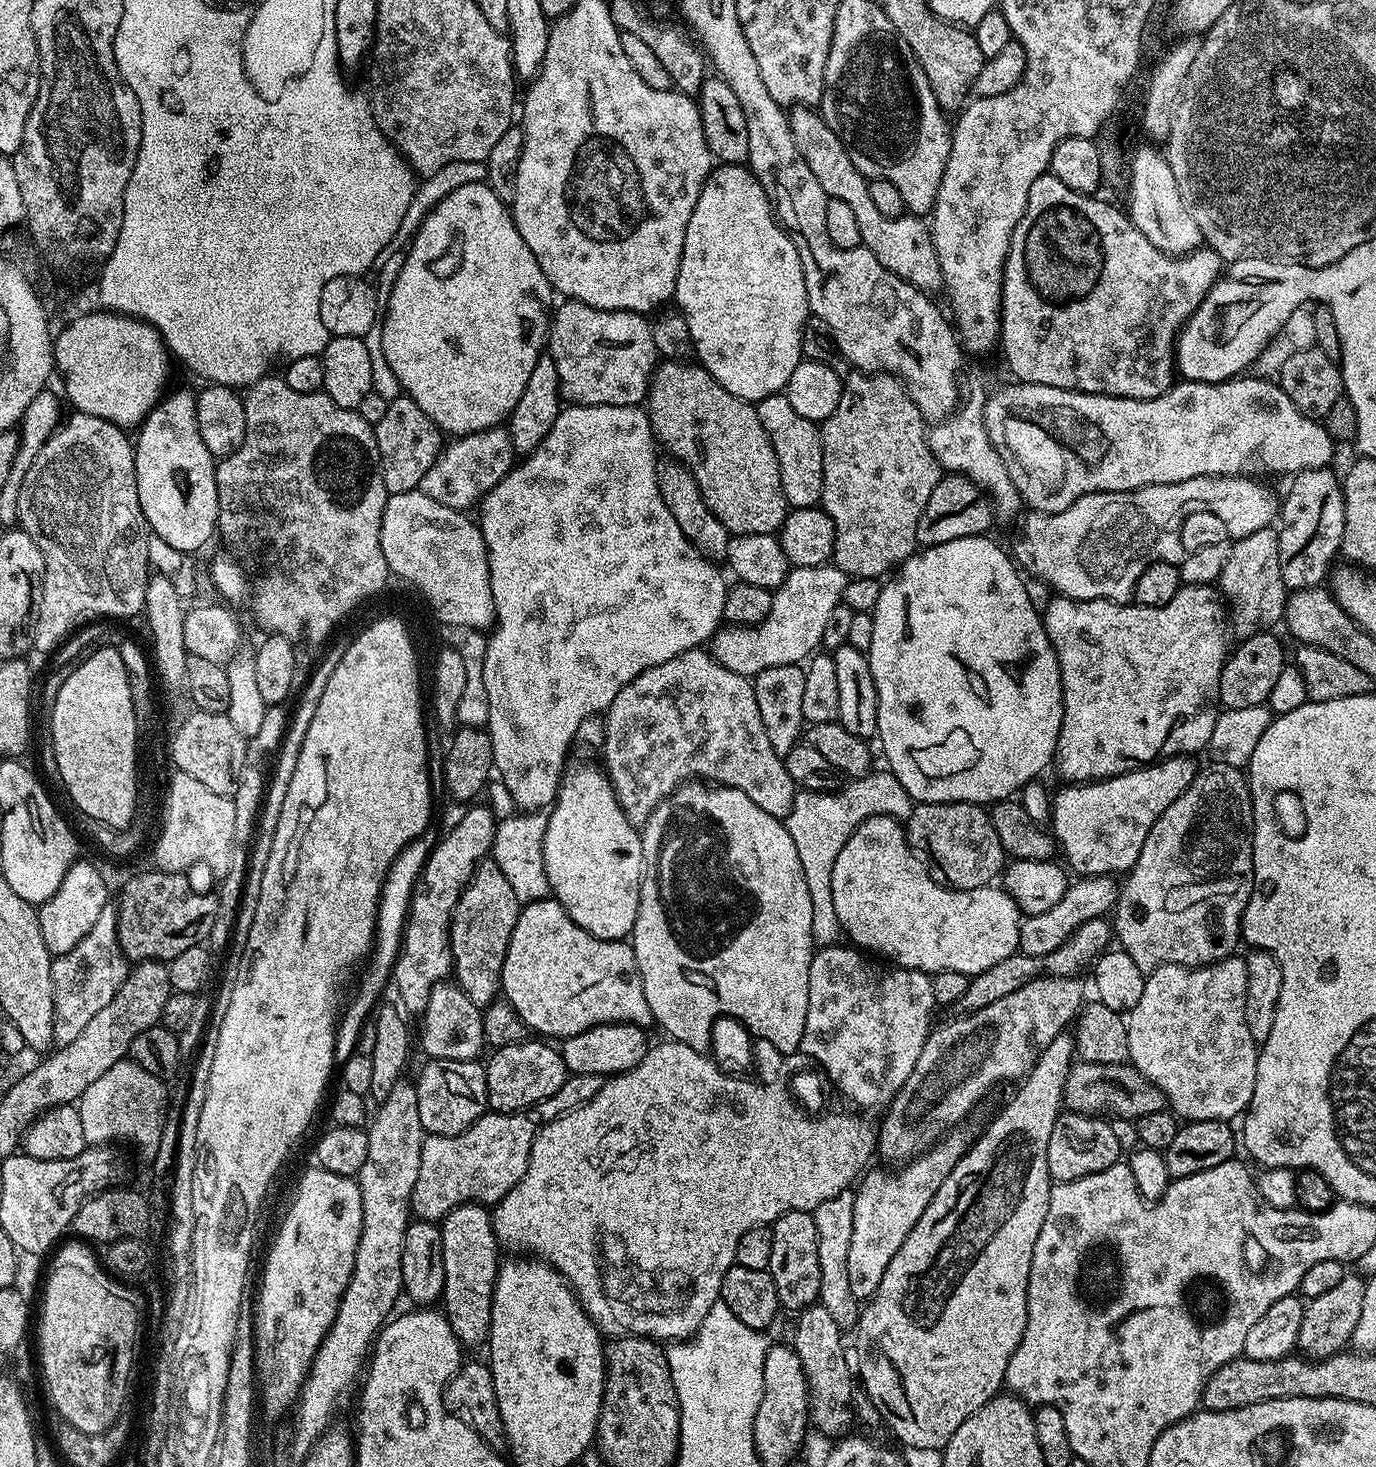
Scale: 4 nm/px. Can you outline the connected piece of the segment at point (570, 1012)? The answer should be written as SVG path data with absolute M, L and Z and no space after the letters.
M555 898L535 900L521 907L502 966L500 992L525 1027L544 1038L567 1038L582 1034L582 1030L590 1030L599 1024L636 1024L645 1030L651 1029L654 1024L632 958L631 943L594 938L594 934L582 930L572 921L570 914L566 914Z

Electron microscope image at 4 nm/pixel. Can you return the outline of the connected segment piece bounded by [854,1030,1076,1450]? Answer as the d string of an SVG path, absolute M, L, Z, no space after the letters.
M1065 1030L1057 1034L1044 1049L1040 1051L1035 1064L1029 1069L1026 1076L1019 1081L1020 1089L1012 1096L1012 1101L1001 1110L996 1116L996 1121L981 1134L976 1140L976 1145L969 1147L965 1151L964 1156L954 1166L954 1170L950 1170L950 1174L946 1178L946 1182L942 1182L942 1186L938 1186L938 1194L934 1194L934 1198L930 1198L930 1206L926 1206L926 1210L922 1210L922 1218L918 1218L918 1222L914 1226L914 1230L910 1230L910 1234L906 1234L906 1242L902 1242L902 1247L898 1250L898 1254L894 1254L894 1258L890 1258L890 1266L886 1266L886 1274L882 1274L882 1282L878 1282L878 1290L872 1295L871 1300L867 1301L861 1307L860 1318L856 1322L854 1335L856 1335L856 1360L860 1363L860 1372L858 1368L859 1383L864 1383L864 1392L872 1399L874 1407L880 1411L882 1419L888 1423L888 1428L905 1444L908 1448L936 1448L942 1450L950 1442L950 1438L954 1434L954 1430L958 1430L958 1426L962 1426L962 1422L966 1422L966 1418L970 1418L970 1414L977 1412L982 1406L986 1406L986 1402L990 1402L996 1395L1005 1387L1004 1375L1006 1374L1006 1366L1010 1366L1010 1358L1014 1354L1014 1350L1018 1350L1018 1342L1022 1342L1022 1334L1026 1330L1026 1314L1028 1313L1028 1283L1030 1282L1030 1262L1034 1258L1034 1242L1038 1242L1038 1234L1042 1234L1042 1222L1046 1222L1046 1210L1050 1206L1050 1190L1053 1186L1053 1179L1048 1174L1048 1163L1046 1162L1046 1150L1050 1146L1050 1130L1054 1130L1054 1122L1060 1117L1062 1105L1064 1103L1064 1087L1066 1086L1067 1075L1069 1074L1076 1056L1076 1042L1071 1031Z

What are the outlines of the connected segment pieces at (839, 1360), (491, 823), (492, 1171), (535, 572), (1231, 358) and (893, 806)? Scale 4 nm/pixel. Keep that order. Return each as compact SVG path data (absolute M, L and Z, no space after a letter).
M819 1302L799 1311L799 1316L794 1328L792 1347L801 1360L803 1371L808 1386L808 1418L813 1429L817 1428L824 1436L843 1438L853 1431L852 1428L852 1386L856 1384L854 1372L844 1354L842 1344L842 1329L837 1326L834 1318L827 1313L826 1308Z
M469 807L462 822L447 829L437 839L413 886L400 952L390 977L391 983L396 983L396 992L401 1000L399 1003L405 1013L423 1013L434 986L447 981L452 972L452 943L448 941L448 927L452 925L452 915L464 887L472 881L480 861L491 853L498 823L498 817L491 807L483 807Z
M598 1074L569 1075L558 1094L523 1112L489 1110L457 1136L425 1135L418 1182L414 1182L412 1191L411 1215L417 1220L439 1222L460 1204L479 1202L495 1206L526 1174L532 1143L545 1121L557 1120L569 1108L590 1102L604 1082L605 1077Z
M572 404L565 407L558 414L558 418L554 422L554 426L550 430L550 434L546 434L542 438L542 442L532 452L527 453L523 457L524 460L515 465L511 472L505 474L502 482L498 482L494 488L491 488L478 505L480 518L478 517L478 525L481 530L482 538L485 540L486 550L488 551L489 572L490 572L490 590L493 591L494 606L496 607L495 625L491 629L488 636L488 645L486 646L486 658L484 659L484 681L486 682L486 694L490 698L490 714L486 731L490 742L492 743L492 763L497 773L501 772L502 782L506 786L506 790L510 792L510 798L516 804L517 809L524 812L538 812L547 809L549 805L555 801L556 791L560 788L560 781L566 771L566 763L564 759L569 759L570 749L575 738L575 731L578 730L579 723L587 716L594 716L603 713L614 702L614 698L618 698L618 690L622 690L622 686L626 686L630 682L634 682L634 678L638 678L638 674L642 674L646 670L650 670L654 666L658 666L662 662L670 662L670 658L674 658L683 652L690 652L701 647L703 642L711 641L712 635L715 634L717 628L721 627L724 620L724 607L726 606L726 594L728 593L729 581L724 581L724 576L719 572L717 565L711 560L707 560L700 551L692 545L686 538L686 534L682 534L682 526L678 526L678 522L674 522L674 514L670 514L670 510L666 506L666 502L662 502L662 494L658 486L658 478L656 477L656 465L658 463L658 445L652 435L652 424L648 420L648 413L640 406L598 406L597 404Z
M1246 258L1245 260L1234 260L1227 265L1226 271L1217 279L1217 282L1211 290L1208 291L1208 298L1201 302L1198 314L1191 316L1180 329L1180 335L1176 337L1176 366L1175 371L1185 380L1194 382L1206 382L1207 384L1221 384L1223 380L1233 379L1234 374L1244 374L1249 371L1248 368L1264 352L1264 347L1272 339L1279 337L1284 330L1284 320L1290 318L1290 314L1296 308L1307 305L1309 301L1304 297L1304 280L1268 280L1268 260L1262 258Z
M875 772L863 778L853 779L834 792L797 791L794 806L786 818L786 827L792 839L790 848L796 860L802 862L806 890L810 890L812 942L820 948L839 944L844 936L832 897L834 858L838 858L850 834L854 834L856 827L866 822L866 818L892 816L895 820L904 822L914 807L912 796L904 789L902 782L898 782L893 772Z

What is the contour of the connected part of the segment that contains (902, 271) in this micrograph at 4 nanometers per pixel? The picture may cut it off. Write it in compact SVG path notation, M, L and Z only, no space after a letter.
M796 106L788 112L790 130L794 138L794 146L798 146L798 154L810 166L814 178L818 178L824 193L838 202L846 202L858 221L858 230L862 233L861 245L886 266L898 278L902 278L907 284L913 284L918 289L928 294L934 293L937 287L941 287L940 263L936 257L936 251L932 245L930 228L921 217L905 214L898 218L886 218L874 207L874 201L870 199L868 189L869 177L863 176L850 162L850 154L846 154L846 146L830 130L830 126L824 121L819 111L812 106Z

